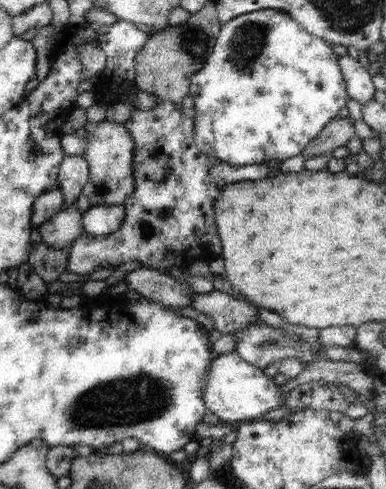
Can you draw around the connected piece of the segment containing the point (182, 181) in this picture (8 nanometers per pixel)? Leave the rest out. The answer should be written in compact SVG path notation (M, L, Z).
M162 100L162 103L156 107L156 109L136 109L132 111L132 117L126 123L124 123L127 128L127 132L130 133L130 137L134 140L134 157L131 159L131 175L134 176L134 192L128 196L126 202L124 202L124 207L126 208L126 215L124 215L122 225L118 231L114 231L105 236L93 236L86 232L74 240L74 243L68 248L68 261L67 261L67 271L70 273L77 273L78 275L90 275L94 269L98 268L100 265L108 266L114 265L116 267L126 263L127 261L140 261L143 263L144 268L152 268L155 270L166 271L168 267L179 267L185 269L198 259L204 259L208 263L212 263L216 257L220 257L222 253L222 245L218 241L218 229L214 227L214 201L220 197L220 193L227 187L227 185L236 183L236 181L256 181L256 179L262 179L264 175L268 172L266 165L245 165L238 166L230 165L214 159L212 156L204 153L196 144L194 139L195 126L193 119L187 119L182 111L175 109L174 102Z

